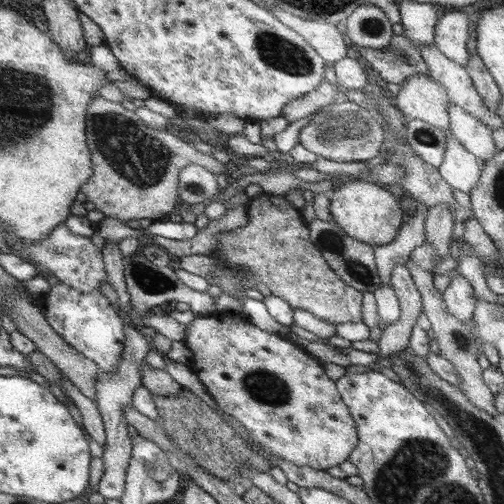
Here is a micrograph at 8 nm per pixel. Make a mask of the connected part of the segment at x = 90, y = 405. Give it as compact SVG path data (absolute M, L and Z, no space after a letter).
M62 373L62 386L67 395L73 399L74 404L81 411L85 423L85 430L104 448L108 446L108 433L105 419L99 410L99 404L80 391L78 385Z

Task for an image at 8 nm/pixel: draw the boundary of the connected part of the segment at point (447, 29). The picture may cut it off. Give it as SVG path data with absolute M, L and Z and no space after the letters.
M450 11L438 21L435 46L455 64L465 67L469 62L468 34L472 18L462 11Z

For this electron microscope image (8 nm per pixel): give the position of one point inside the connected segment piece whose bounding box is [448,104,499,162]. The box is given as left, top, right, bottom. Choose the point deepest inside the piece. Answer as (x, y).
(475, 136)

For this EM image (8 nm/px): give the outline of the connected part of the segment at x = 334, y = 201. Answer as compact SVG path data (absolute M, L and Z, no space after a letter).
M359 178L345 184L338 184L330 194L330 212L333 220L350 237L366 242L367 245L391 243L402 226L402 208L388 190L381 184L362 181Z

